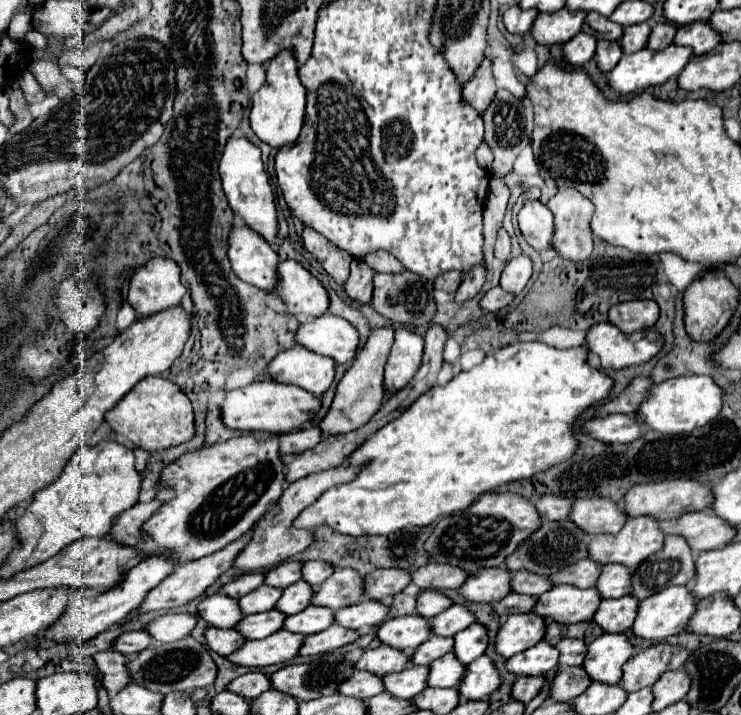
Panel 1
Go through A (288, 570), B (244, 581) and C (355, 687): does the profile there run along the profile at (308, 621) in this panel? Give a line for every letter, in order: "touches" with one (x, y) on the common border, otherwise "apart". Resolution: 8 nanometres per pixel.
A: apart
B: apart
C: apart

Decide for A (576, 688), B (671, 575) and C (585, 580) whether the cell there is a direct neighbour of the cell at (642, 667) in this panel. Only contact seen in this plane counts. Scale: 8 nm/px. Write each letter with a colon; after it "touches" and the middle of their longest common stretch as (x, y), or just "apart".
A: apart
B: apart
C: apart

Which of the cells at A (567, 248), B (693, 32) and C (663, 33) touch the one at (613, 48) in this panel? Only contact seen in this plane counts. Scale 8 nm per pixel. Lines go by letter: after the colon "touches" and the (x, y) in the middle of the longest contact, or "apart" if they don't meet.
A: apart
B: apart
C: apart

